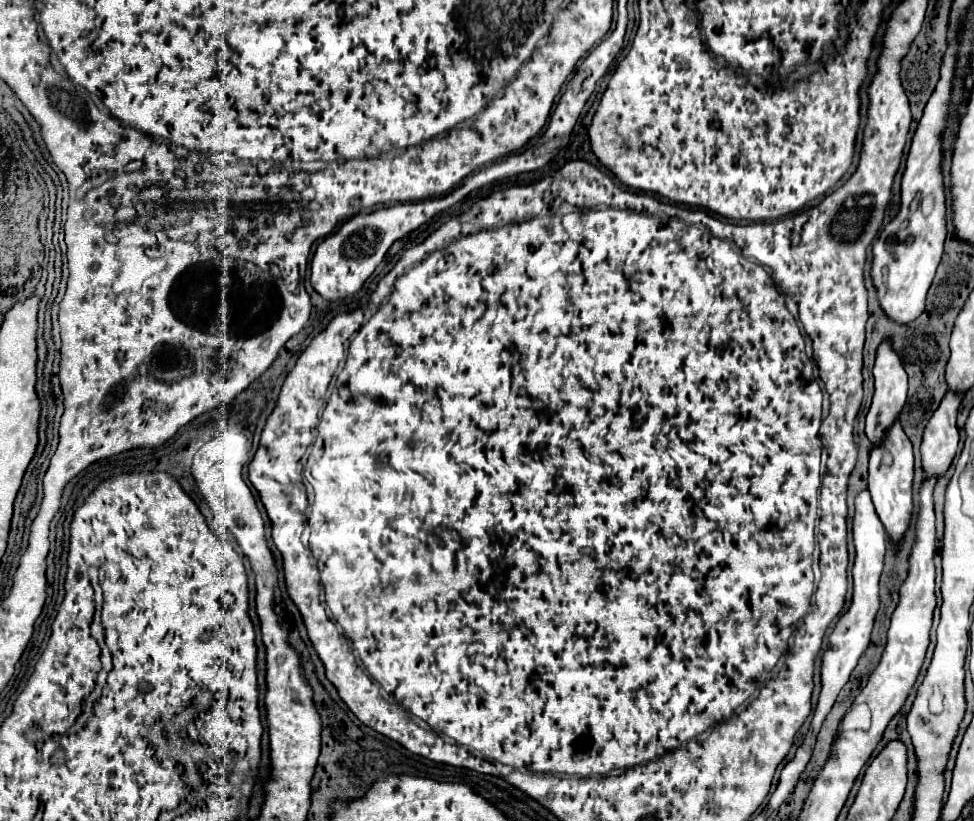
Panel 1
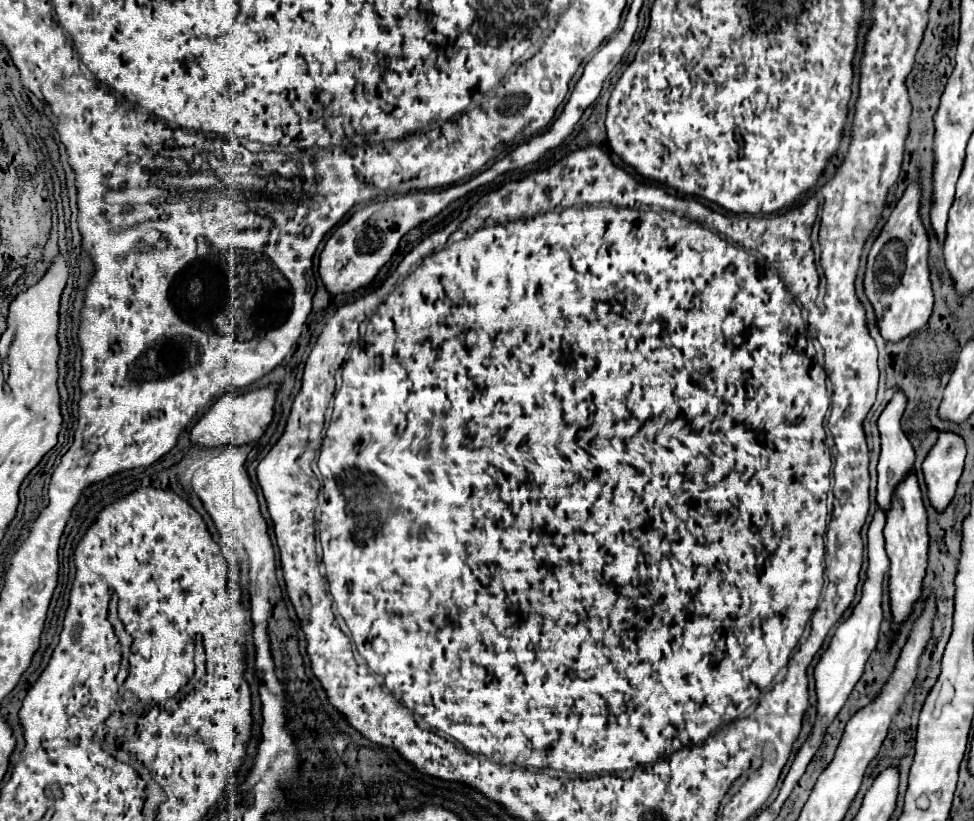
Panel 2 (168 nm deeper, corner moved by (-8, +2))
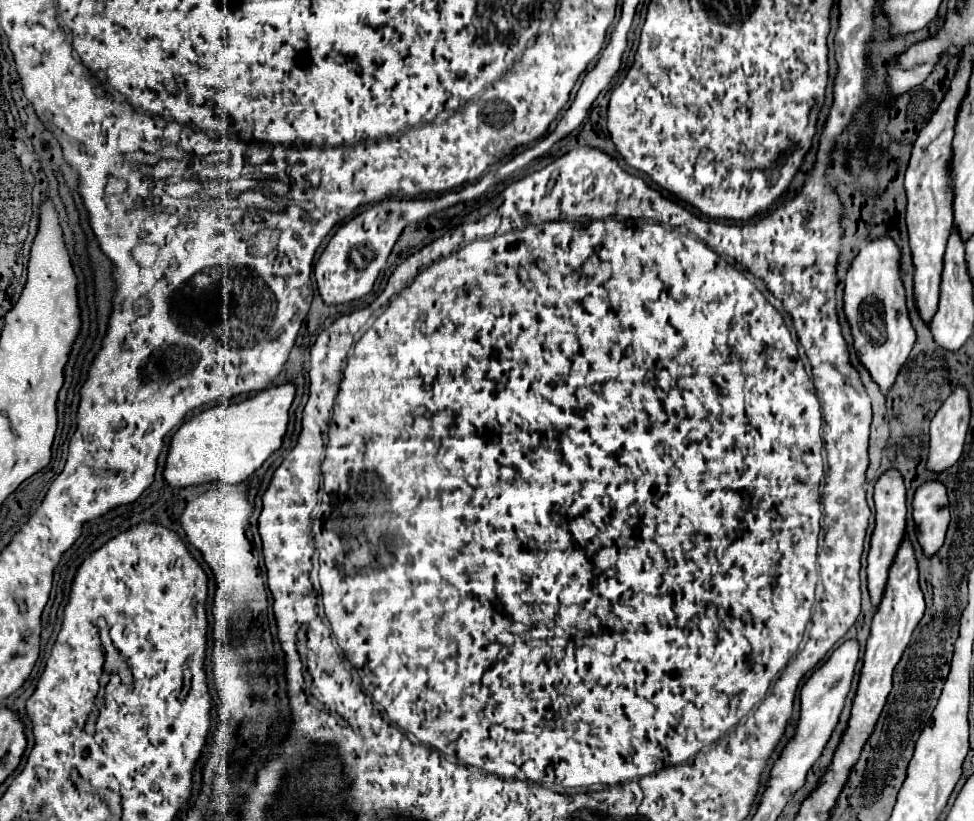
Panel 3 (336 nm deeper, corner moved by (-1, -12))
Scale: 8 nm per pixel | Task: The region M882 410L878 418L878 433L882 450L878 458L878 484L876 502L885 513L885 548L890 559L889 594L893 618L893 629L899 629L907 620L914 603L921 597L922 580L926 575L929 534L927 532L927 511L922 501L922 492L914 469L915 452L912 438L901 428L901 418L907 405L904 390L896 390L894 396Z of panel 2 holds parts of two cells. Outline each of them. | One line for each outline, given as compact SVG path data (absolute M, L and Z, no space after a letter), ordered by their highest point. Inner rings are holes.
M896 390L894 396L882 410L880 418L878 418L878 433L880 434L880 442L882 450L878 458L878 484L877 484L877 495L876 502L878 502L878 507L882 508L884 513L889 510L889 499L893 494L893 489L896 489L896 485L902 481L903 478L911 472L914 468L915 452L913 450L912 438L909 438L905 433L903 428L901 428L901 418L904 415L904 411L907 405L907 395L904 390Z
M916 469L896 485L889 499L889 510L885 513L885 548L890 559L889 594L893 618L893 629L899 629L903 621L907 620L914 603L921 597L922 580L926 575L927 554L929 549L929 534L927 532L927 511L922 501L922 492L916 478Z

